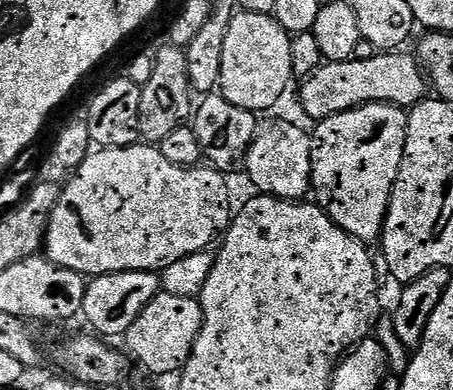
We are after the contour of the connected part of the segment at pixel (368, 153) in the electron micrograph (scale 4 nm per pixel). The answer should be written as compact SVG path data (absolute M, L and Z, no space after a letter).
M366 103L362 107L348 109L321 120L315 126L318 128L313 128L312 131L314 148L310 181L313 198L326 212L326 216L340 225L340 229L367 245L377 244L382 238L382 226L388 213L392 189L396 185L396 177L400 173L404 157L406 117L407 112L394 103Z

